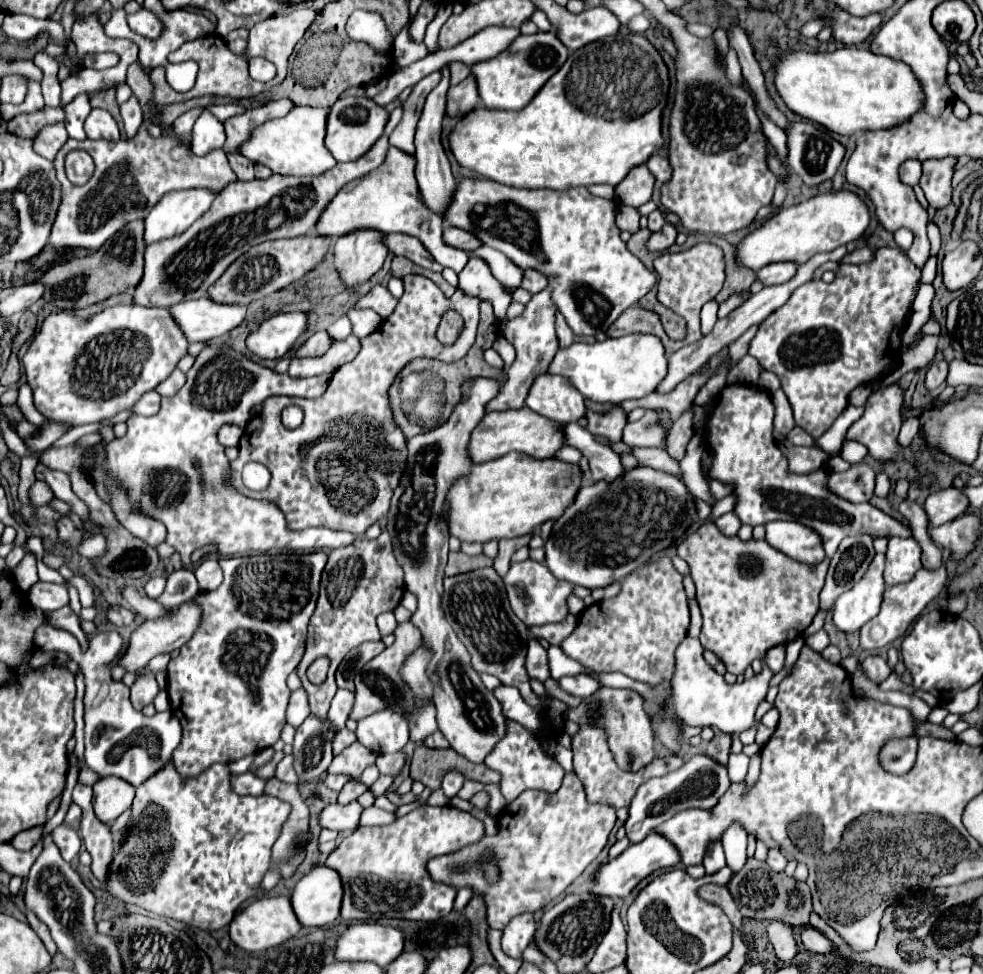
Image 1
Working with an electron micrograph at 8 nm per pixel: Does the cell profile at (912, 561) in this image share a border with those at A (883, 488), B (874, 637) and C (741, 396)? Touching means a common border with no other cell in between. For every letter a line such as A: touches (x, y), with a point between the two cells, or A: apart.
A: apart
B: touches (905, 582)
C: touches (899, 536)

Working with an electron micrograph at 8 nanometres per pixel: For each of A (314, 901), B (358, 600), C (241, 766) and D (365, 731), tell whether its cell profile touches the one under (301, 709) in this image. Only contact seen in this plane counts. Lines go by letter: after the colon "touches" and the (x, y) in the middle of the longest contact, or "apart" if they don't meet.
A: apart
B: touches (307, 698)
C: apart
D: apart

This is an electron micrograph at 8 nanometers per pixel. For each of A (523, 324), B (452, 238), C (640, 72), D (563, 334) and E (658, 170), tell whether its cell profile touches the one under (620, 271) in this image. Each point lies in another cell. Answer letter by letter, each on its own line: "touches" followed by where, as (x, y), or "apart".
A: touches (551, 298)
B: touches (464, 231)
C: touches (528, 188)
D: touches (571, 328)
E: apart

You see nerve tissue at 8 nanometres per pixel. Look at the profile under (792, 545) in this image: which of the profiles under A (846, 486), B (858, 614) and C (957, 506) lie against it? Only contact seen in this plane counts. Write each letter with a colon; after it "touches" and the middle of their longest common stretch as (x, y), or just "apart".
A: apart
B: apart
C: apart

